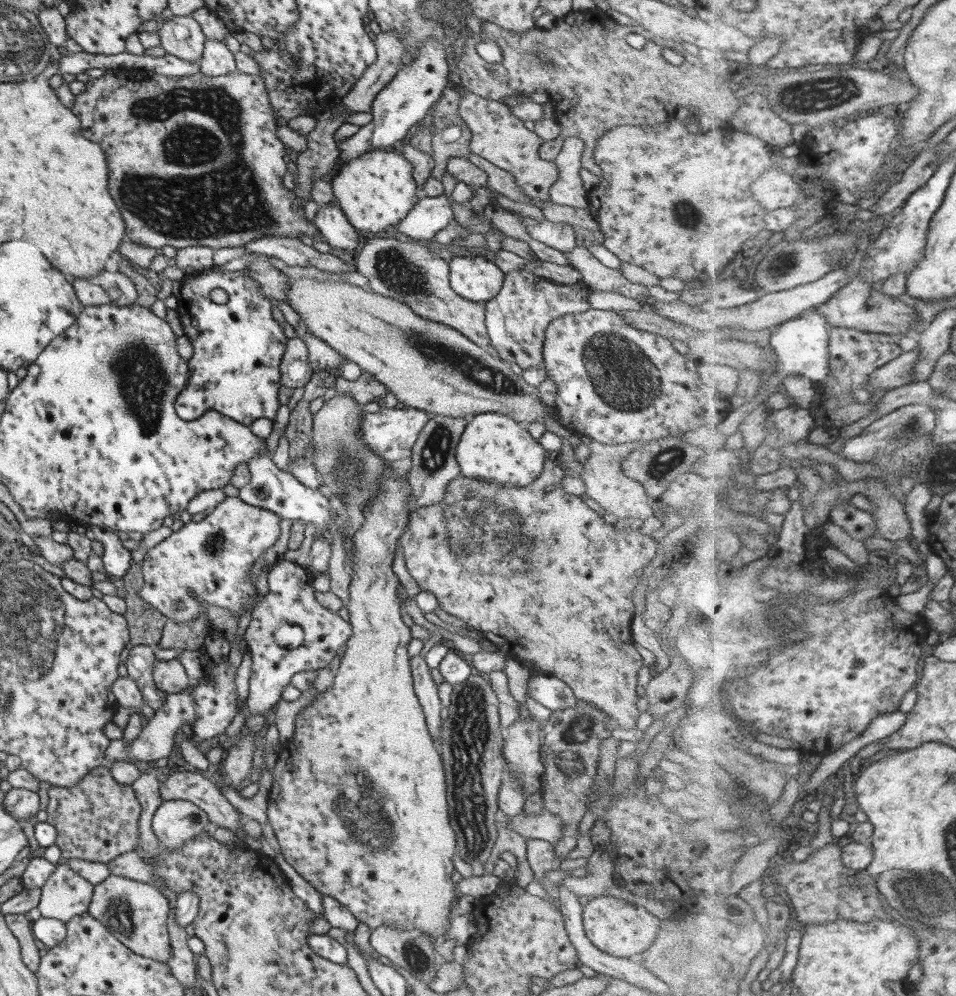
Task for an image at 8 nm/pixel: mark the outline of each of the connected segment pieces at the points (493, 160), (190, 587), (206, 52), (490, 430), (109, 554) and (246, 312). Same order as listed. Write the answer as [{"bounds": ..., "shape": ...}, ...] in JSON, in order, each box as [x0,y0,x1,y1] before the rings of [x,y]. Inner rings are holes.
[{"bounds":[458,93,559,203],"shape":[[[465,93],[460,95],[458,113],[472,134],[470,152],[509,173],[519,193],[529,197],[531,203],[550,199],[548,189],[559,179],[559,172],[554,162],[545,162],[539,158],[538,148],[544,140],[525,128],[523,121],[511,114],[500,100],[489,100],[473,93]]]},{"bounds":[138,497,280,624],"shape":[[[226,497],[216,507],[209,510],[199,522],[191,520],[170,534],[169,537],[147,549],[143,560],[139,562],[142,585],[138,595],[163,616],[171,618],[177,624],[183,624],[196,618],[200,612],[206,616],[207,608],[201,602],[226,608],[234,616],[241,616],[244,611],[242,604],[251,611],[254,604],[258,603],[260,596],[256,595],[253,583],[247,578],[249,568],[259,560],[267,548],[273,546],[279,536],[280,518],[271,510],[251,506],[243,502],[239,497]],[[181,602],[181,608],[175,608],[175,604]]]},{"bounds":[197,38,236,77],"shape":[[[206,38],[200,60],[197,62],[201,74],[221,77],[236,70],[233,53],[220,40]]]},{"bounds":[453,413,549,486],"shape":[[[483,413],[467,419],[453,456],[460,474],[465,478],[495,482],[502,486],[527,486],[541,474],[543,461],[549,454],[527,433],[527,428],[511,417]]]},{"bounds":[84,526,131,577],"shape":[[[88,526],[84,534],[90,541],[101,543],[103,552],[100,558],[107,574],[121,577],[128,571],[131,561],[130,550],[121,545],[121,540],[114,532],[99,526]]]},{"bounds":[174,266,288,425],"shape":[[[214,266],[184,278],[180,282],[179,295],[176,296],[176,312],[183,335],[191,343],[192,356],[186,361],[188,379],[174,400],[174,411],[184,421],[199,418],[206,410],[215,410],[219,414],[237,423],[250,425],[257,418],[273,421],[280,405],[277,400],[280,387],[280,360],[288,338],[283,328],[271,316],[271,299],[266,299],[257,283],[242,271],[219,271]],[[221,288],[227,294],[225,304],[214,304],[209,292]]]}]

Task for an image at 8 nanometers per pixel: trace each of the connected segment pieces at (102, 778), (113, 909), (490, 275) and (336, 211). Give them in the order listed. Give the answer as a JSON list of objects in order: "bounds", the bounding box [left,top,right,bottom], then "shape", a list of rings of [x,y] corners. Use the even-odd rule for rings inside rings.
[{"bounds":[46,764,140,863],"shape":[[[101,764],[71,787],[50,786],[46,790],[46,821],[55,827],[54,845],[58,846],[61,858],[108,863],[116,856],[134,850],[138,843],[140,804],[131,786],[117,783],[109,773],[108,766]]]},{"bounds":[86,874,170,963],"shape":[[[109,874],[92,888],[92,897],[86,912],[135,954],[163,963],[170,957],[166,930],[168,902],[165,895],[154,886]]]},{"bounds":[448,256,504,303],"shape":[[[457,256],[448,262],[448,281],[457,296],[485,303],[501,288],[504,273],[483,257]]]},{"bounds":[314,203,359,258],"shape":[[[336,203],[318,207],[314,224],[324,242],[341,257],[350,258],[352,250],[359,246],[355,228],[349,224]]]}]

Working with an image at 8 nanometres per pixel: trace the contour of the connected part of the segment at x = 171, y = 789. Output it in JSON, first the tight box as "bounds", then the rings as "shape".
{"bounds":[157,771,240,833],"shape":[[[168,771],[157,787],[162,801],[192,802],[213,824],[233,833],[240,828],[240,812],[219,794],[211,780],[206,780],[197,771]]]}

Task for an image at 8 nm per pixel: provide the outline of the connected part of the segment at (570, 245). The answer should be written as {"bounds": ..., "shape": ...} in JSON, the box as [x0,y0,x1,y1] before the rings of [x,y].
{"bounds":[519,217,576,253],"shape":[[[529,217],[519,220],[522,222],[529,237],[558,250],[560,253],[569,252],[576,246],[571,224],[566,222],[551,222],[546,218],[543,221],[533,221]]]}

